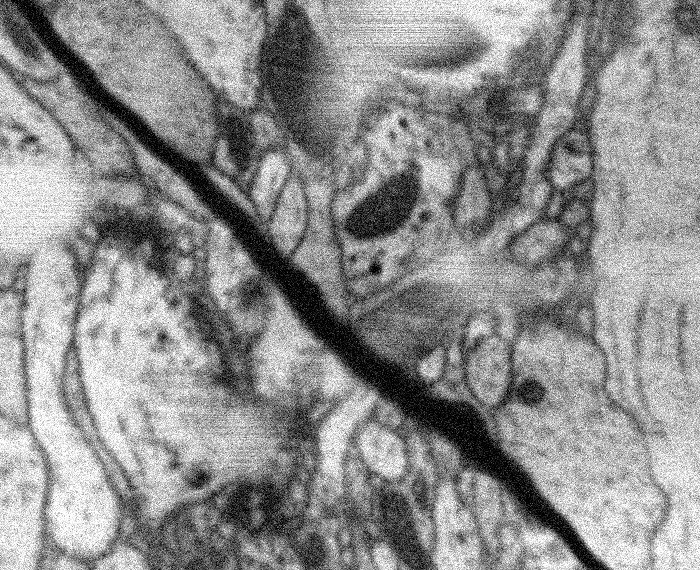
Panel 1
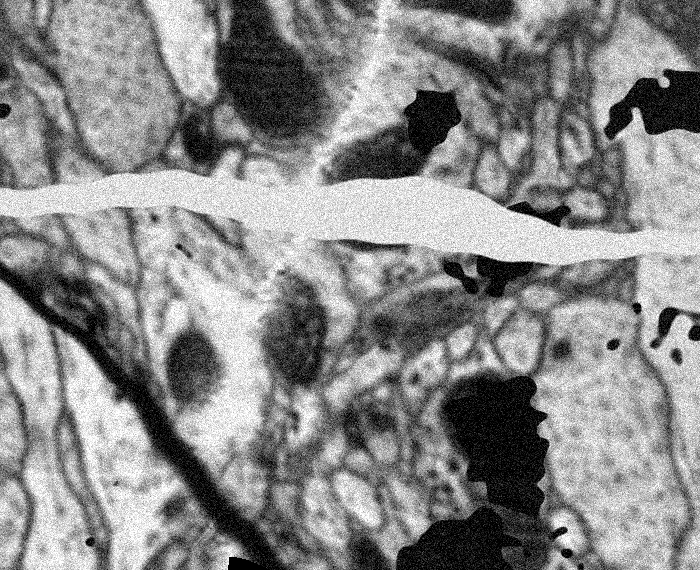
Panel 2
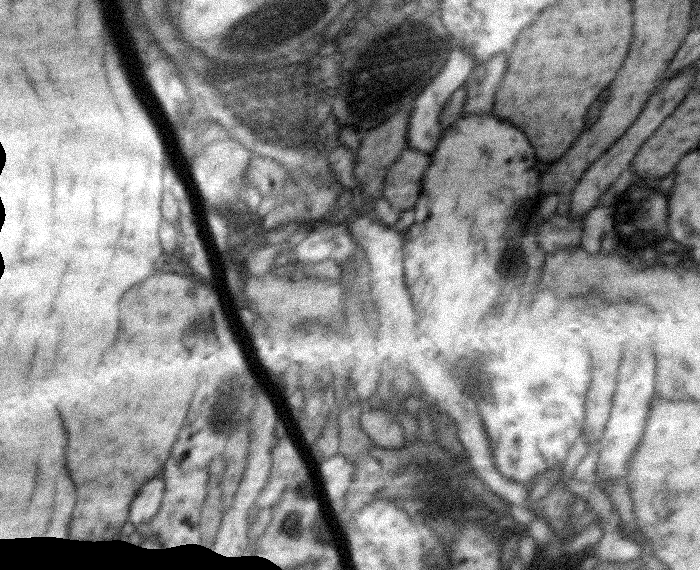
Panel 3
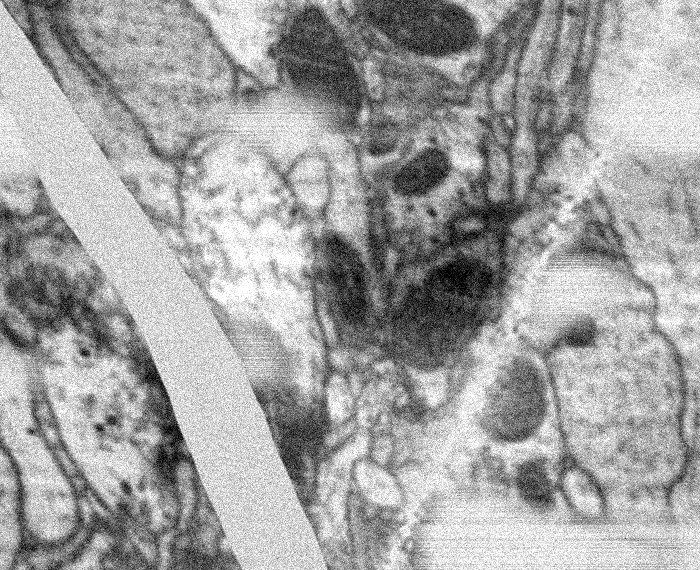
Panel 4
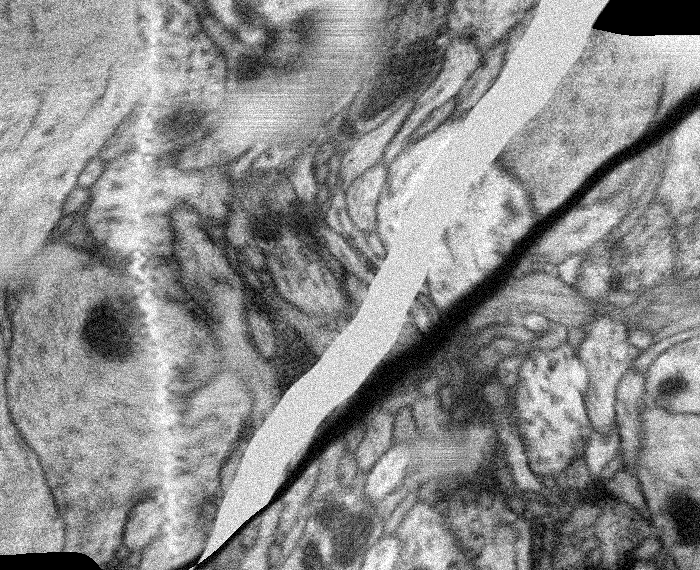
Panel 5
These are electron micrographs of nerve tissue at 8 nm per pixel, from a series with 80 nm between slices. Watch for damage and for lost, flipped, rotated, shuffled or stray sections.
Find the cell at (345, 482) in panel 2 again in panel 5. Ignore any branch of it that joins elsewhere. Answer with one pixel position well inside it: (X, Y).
(390, 469)

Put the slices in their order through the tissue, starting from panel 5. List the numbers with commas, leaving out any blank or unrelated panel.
5, 3, 4, 1, 2

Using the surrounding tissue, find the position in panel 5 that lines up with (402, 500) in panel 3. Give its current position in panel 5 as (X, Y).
(437, 493)

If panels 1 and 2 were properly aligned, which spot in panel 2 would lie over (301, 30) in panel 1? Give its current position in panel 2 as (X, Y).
(260, 27)

